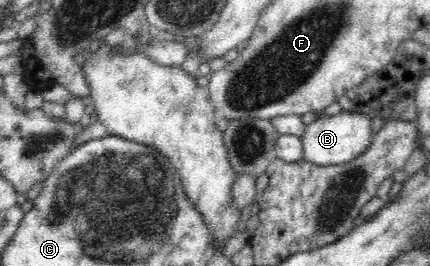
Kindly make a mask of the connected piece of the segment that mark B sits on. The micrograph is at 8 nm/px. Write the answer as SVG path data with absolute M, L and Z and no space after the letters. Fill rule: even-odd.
M323 112L313 123L306 125L299 136L302 144L301 159L320 167L341 164L358 157L369 146L372 137L370 119L366 119L364 115Z

